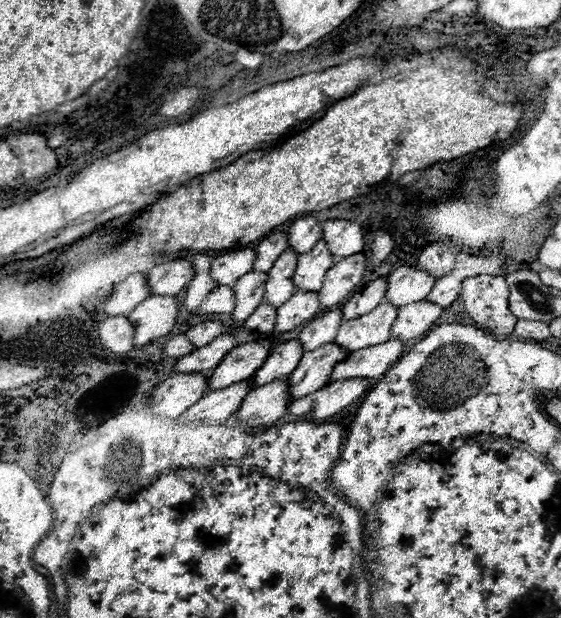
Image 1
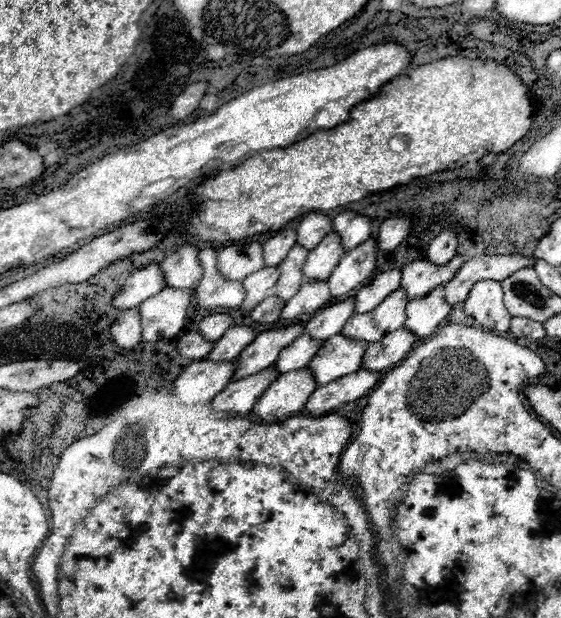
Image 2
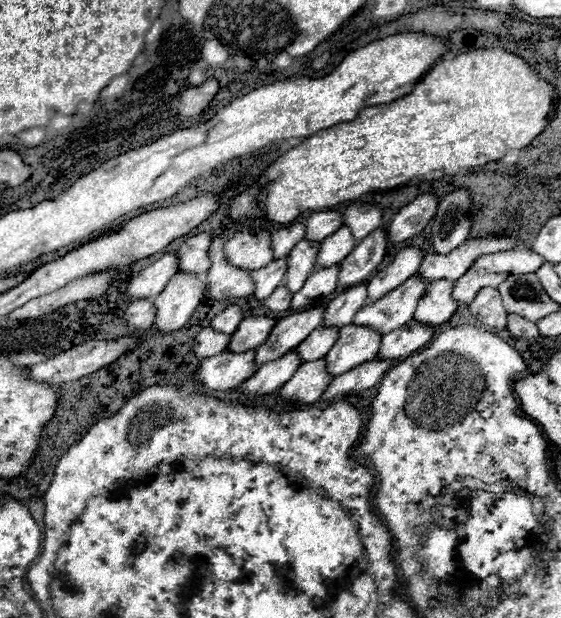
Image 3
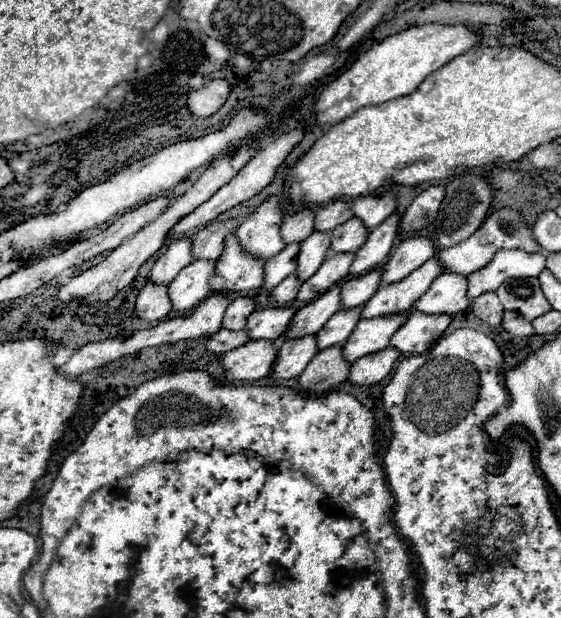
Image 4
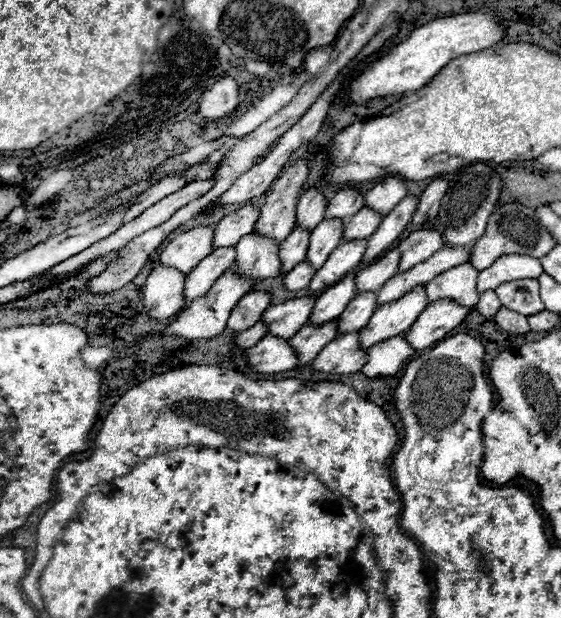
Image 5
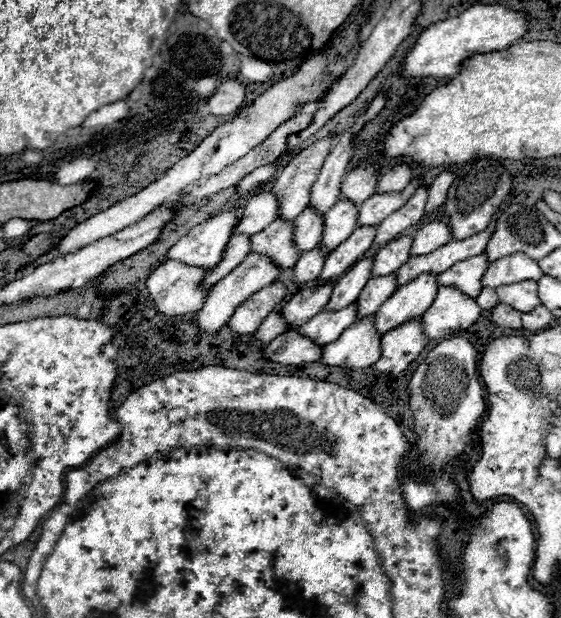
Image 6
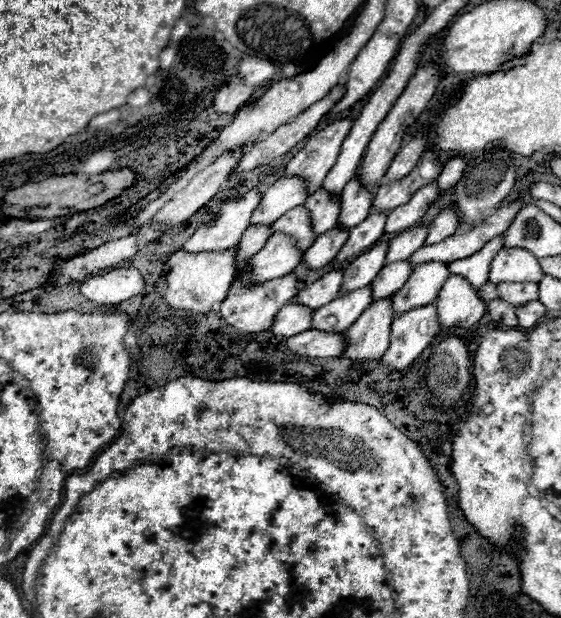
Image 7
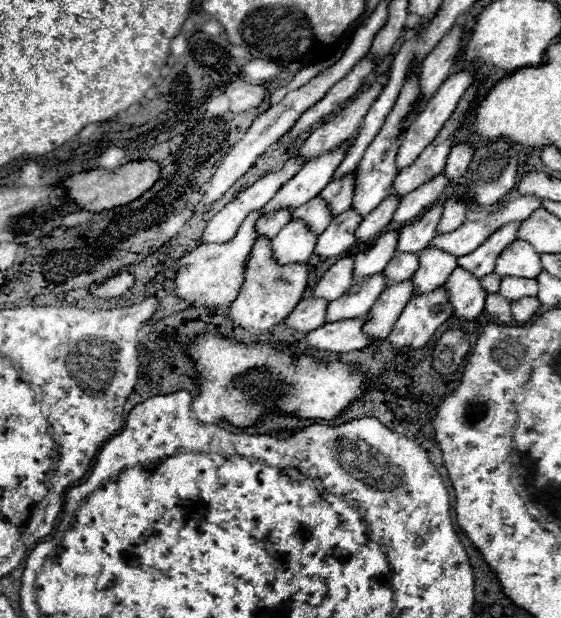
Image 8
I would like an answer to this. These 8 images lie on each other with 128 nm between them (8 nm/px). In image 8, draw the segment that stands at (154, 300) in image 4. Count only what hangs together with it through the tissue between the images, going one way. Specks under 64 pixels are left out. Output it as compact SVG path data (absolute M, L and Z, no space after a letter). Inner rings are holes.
M262 210L252 212L238 228L234 240L226 244L202 244L188 256L178 260L178 276L176 276L176 294L182 300L192 302L194 306L216 306L216 304L230 304L236 300L242 284L244 284L244 268L248 254L258 238L256 222L262 216Z

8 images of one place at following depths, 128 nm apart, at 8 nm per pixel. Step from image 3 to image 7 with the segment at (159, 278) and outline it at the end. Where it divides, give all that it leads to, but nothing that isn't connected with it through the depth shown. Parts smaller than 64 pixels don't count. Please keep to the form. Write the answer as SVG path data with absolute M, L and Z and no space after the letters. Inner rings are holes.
M252 188L244 196L222 204L214 220L206 222L196 230L196 234L184 244L186 252L202 250L224 250L240 242L242 232L250 226L252 212L262 200L262 190Z

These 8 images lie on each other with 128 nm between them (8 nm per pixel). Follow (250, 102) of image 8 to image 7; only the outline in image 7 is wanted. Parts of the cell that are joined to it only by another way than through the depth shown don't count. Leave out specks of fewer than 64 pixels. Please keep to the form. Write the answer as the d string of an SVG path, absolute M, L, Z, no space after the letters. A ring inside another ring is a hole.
M228 84L218 90L218 94L214 98L214 106L220 114L236 114L242 106L246 106L250 102L252 94L254 94L252 86Z

